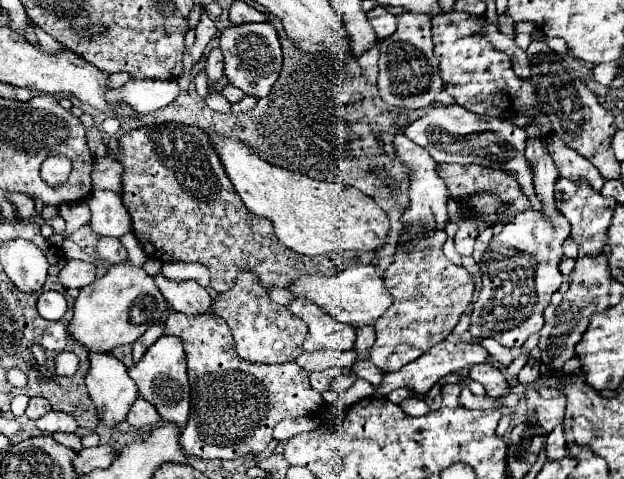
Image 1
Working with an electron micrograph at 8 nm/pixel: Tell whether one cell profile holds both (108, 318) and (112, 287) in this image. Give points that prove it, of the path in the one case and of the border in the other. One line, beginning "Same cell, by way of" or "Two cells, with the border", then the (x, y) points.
Same cell, by way of (113, 303)

